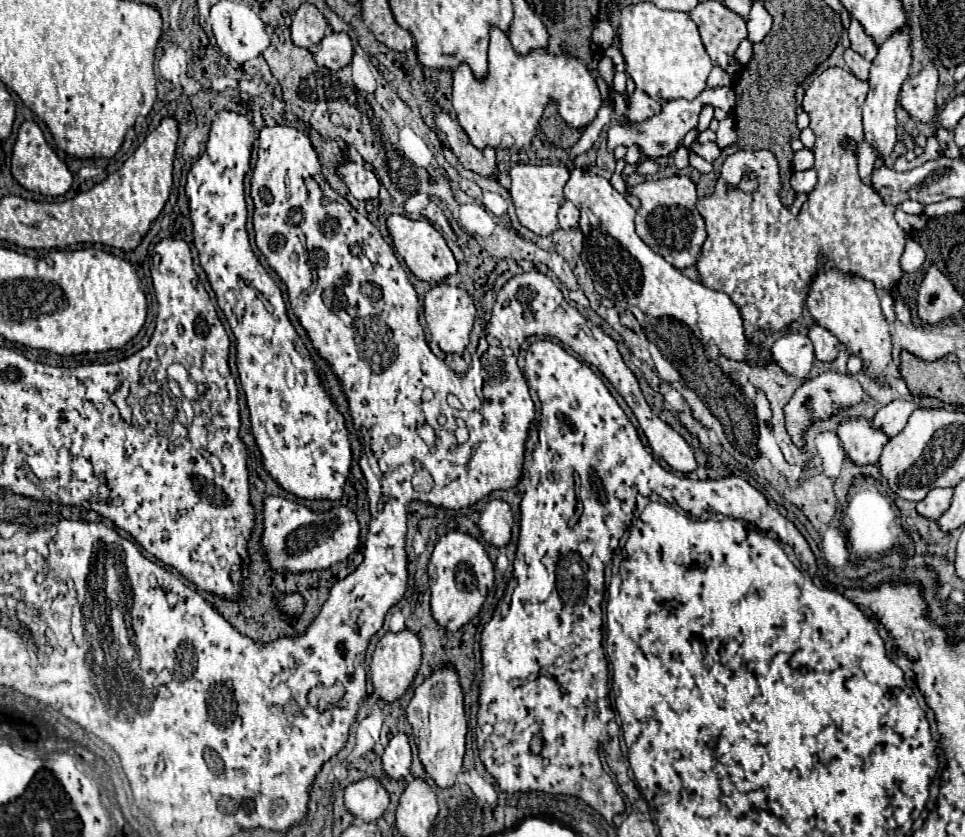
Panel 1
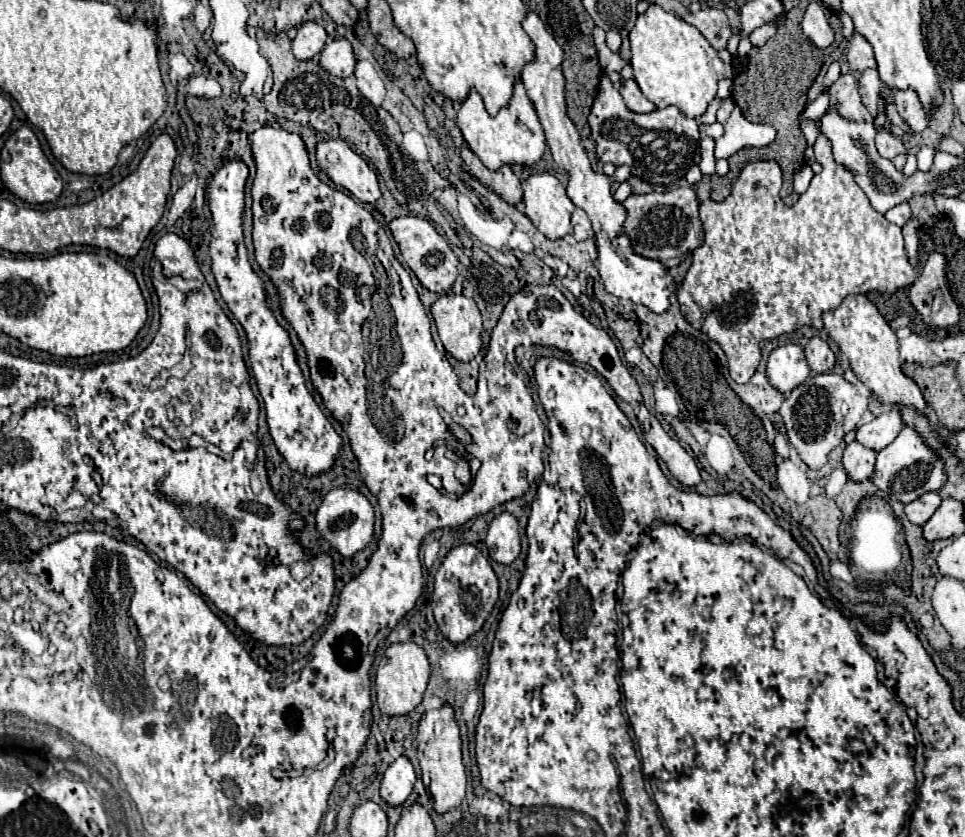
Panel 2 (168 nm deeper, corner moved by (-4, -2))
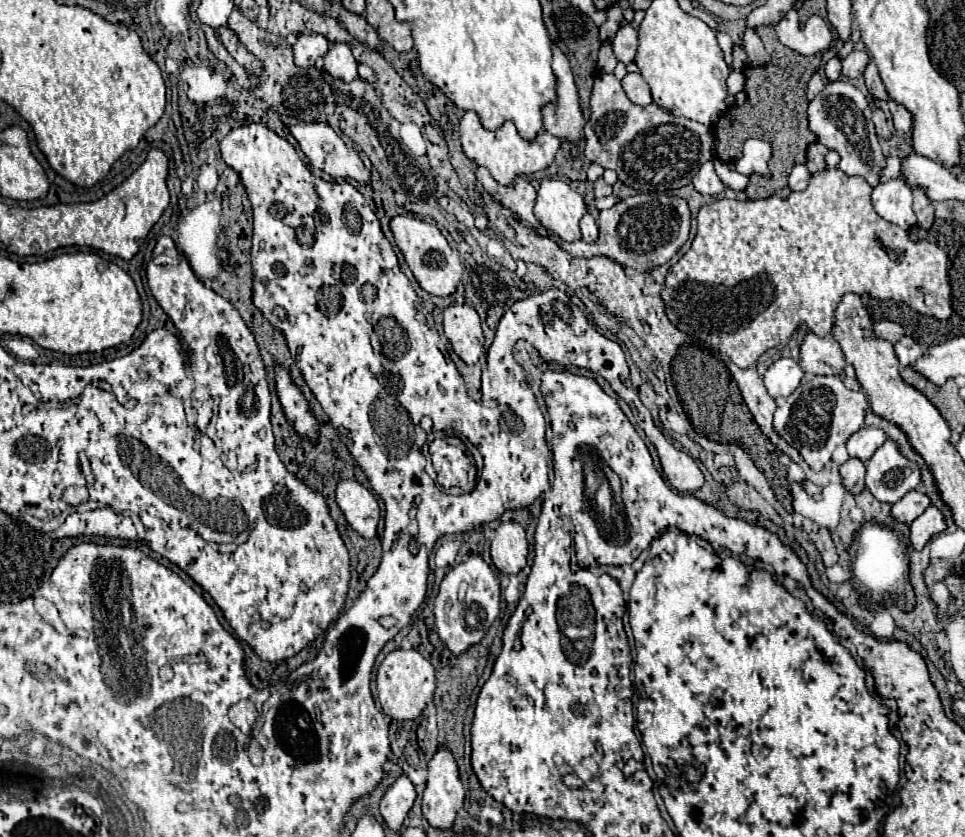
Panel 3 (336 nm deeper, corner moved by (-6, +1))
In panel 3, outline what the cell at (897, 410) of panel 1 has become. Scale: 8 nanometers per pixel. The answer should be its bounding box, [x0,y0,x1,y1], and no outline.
[846,427,886,461]

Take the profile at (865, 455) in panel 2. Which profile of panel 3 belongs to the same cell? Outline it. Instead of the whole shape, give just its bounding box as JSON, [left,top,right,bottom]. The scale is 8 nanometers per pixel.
[840,459,866,495]

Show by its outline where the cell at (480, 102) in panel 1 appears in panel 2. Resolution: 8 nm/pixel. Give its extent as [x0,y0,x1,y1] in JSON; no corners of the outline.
[458,80,544,170]

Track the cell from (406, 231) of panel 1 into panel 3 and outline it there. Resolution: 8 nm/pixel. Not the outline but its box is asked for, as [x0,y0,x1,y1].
[390,215,464,297]

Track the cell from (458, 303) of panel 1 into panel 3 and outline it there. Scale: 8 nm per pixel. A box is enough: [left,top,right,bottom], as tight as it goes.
[444,303,484,365]

